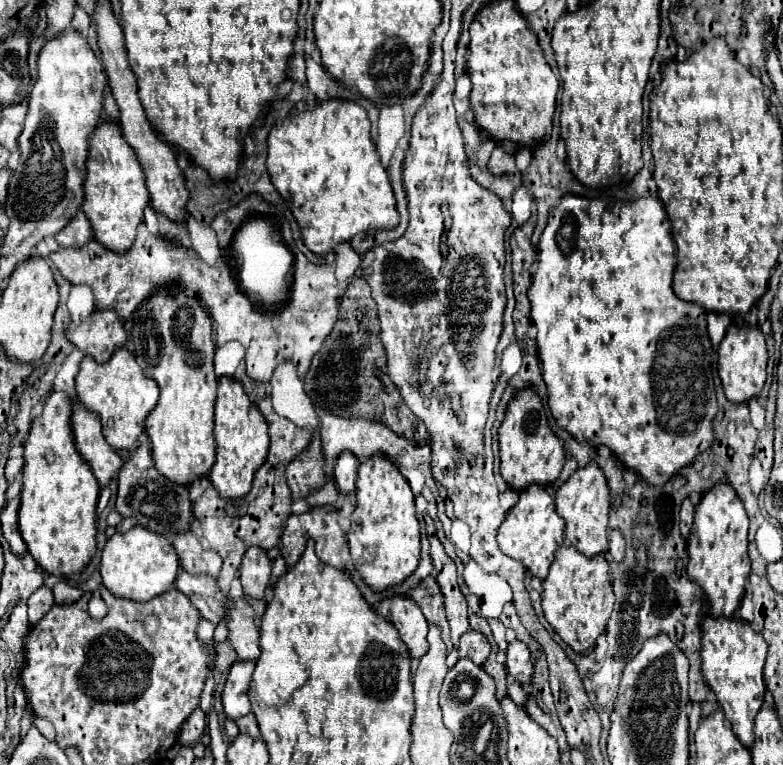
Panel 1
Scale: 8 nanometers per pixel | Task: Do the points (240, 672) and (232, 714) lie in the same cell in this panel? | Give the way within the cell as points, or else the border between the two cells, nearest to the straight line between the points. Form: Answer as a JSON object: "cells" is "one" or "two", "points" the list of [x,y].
{"cells":"one","points":[[235,690],[232,708]]}

